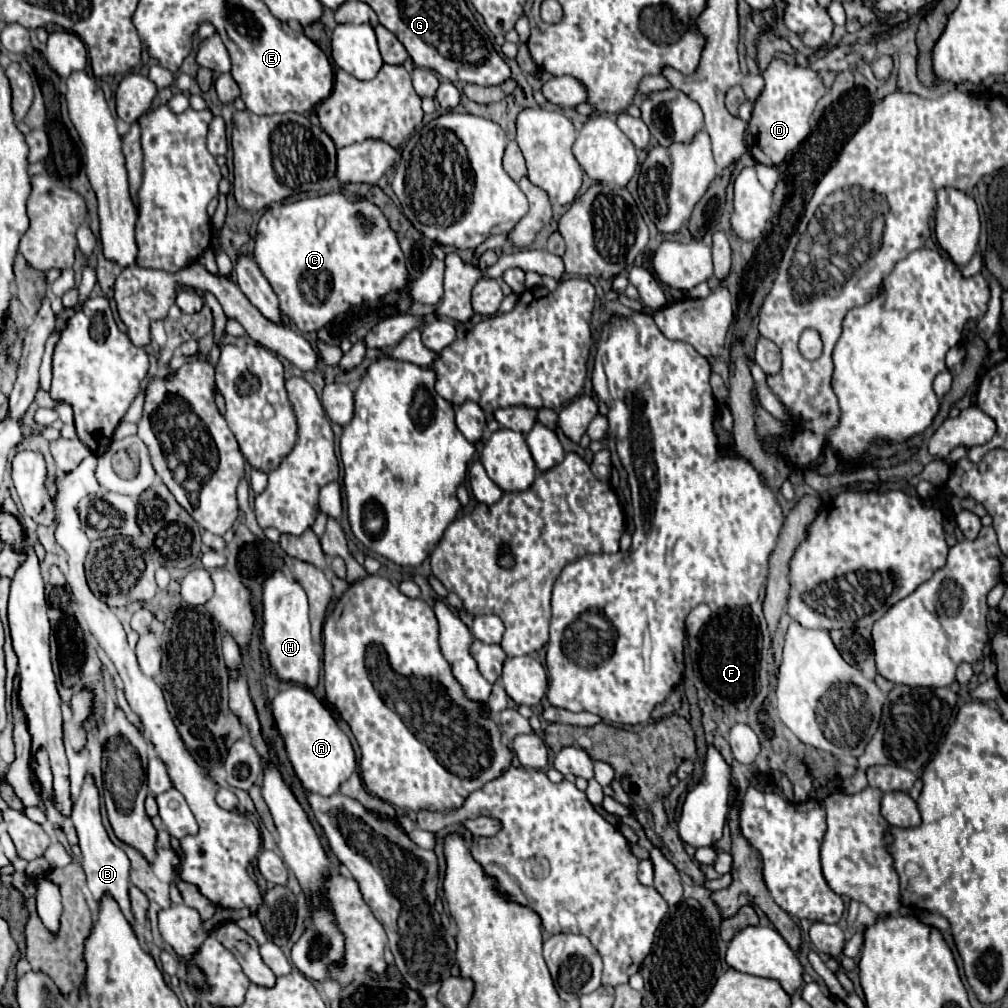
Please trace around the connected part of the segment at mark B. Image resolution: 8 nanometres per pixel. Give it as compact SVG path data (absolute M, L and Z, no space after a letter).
M85 776L79 800L75 802L73 812L71 812L71 820L73 820L77 834L79 834L79 846L83 852L83 870L87 874L87 886L89 886L95 902L101 902L103 896L115 898L121 912L125 914L125 918L129 922L133 922L131 904L129 904L129 858L107 836L107 830L101 822L101 812L99 812L99 792L97 792L91 776Z

